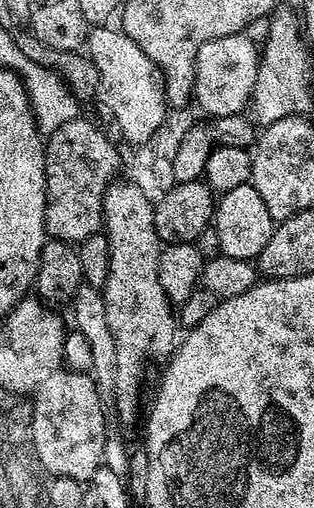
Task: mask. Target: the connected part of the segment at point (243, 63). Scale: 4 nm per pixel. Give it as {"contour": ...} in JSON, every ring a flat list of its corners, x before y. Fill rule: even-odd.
{"contour":[[245,32,206,41,196,55,193,100,215,119,245,114,257,83,260,49]]}

